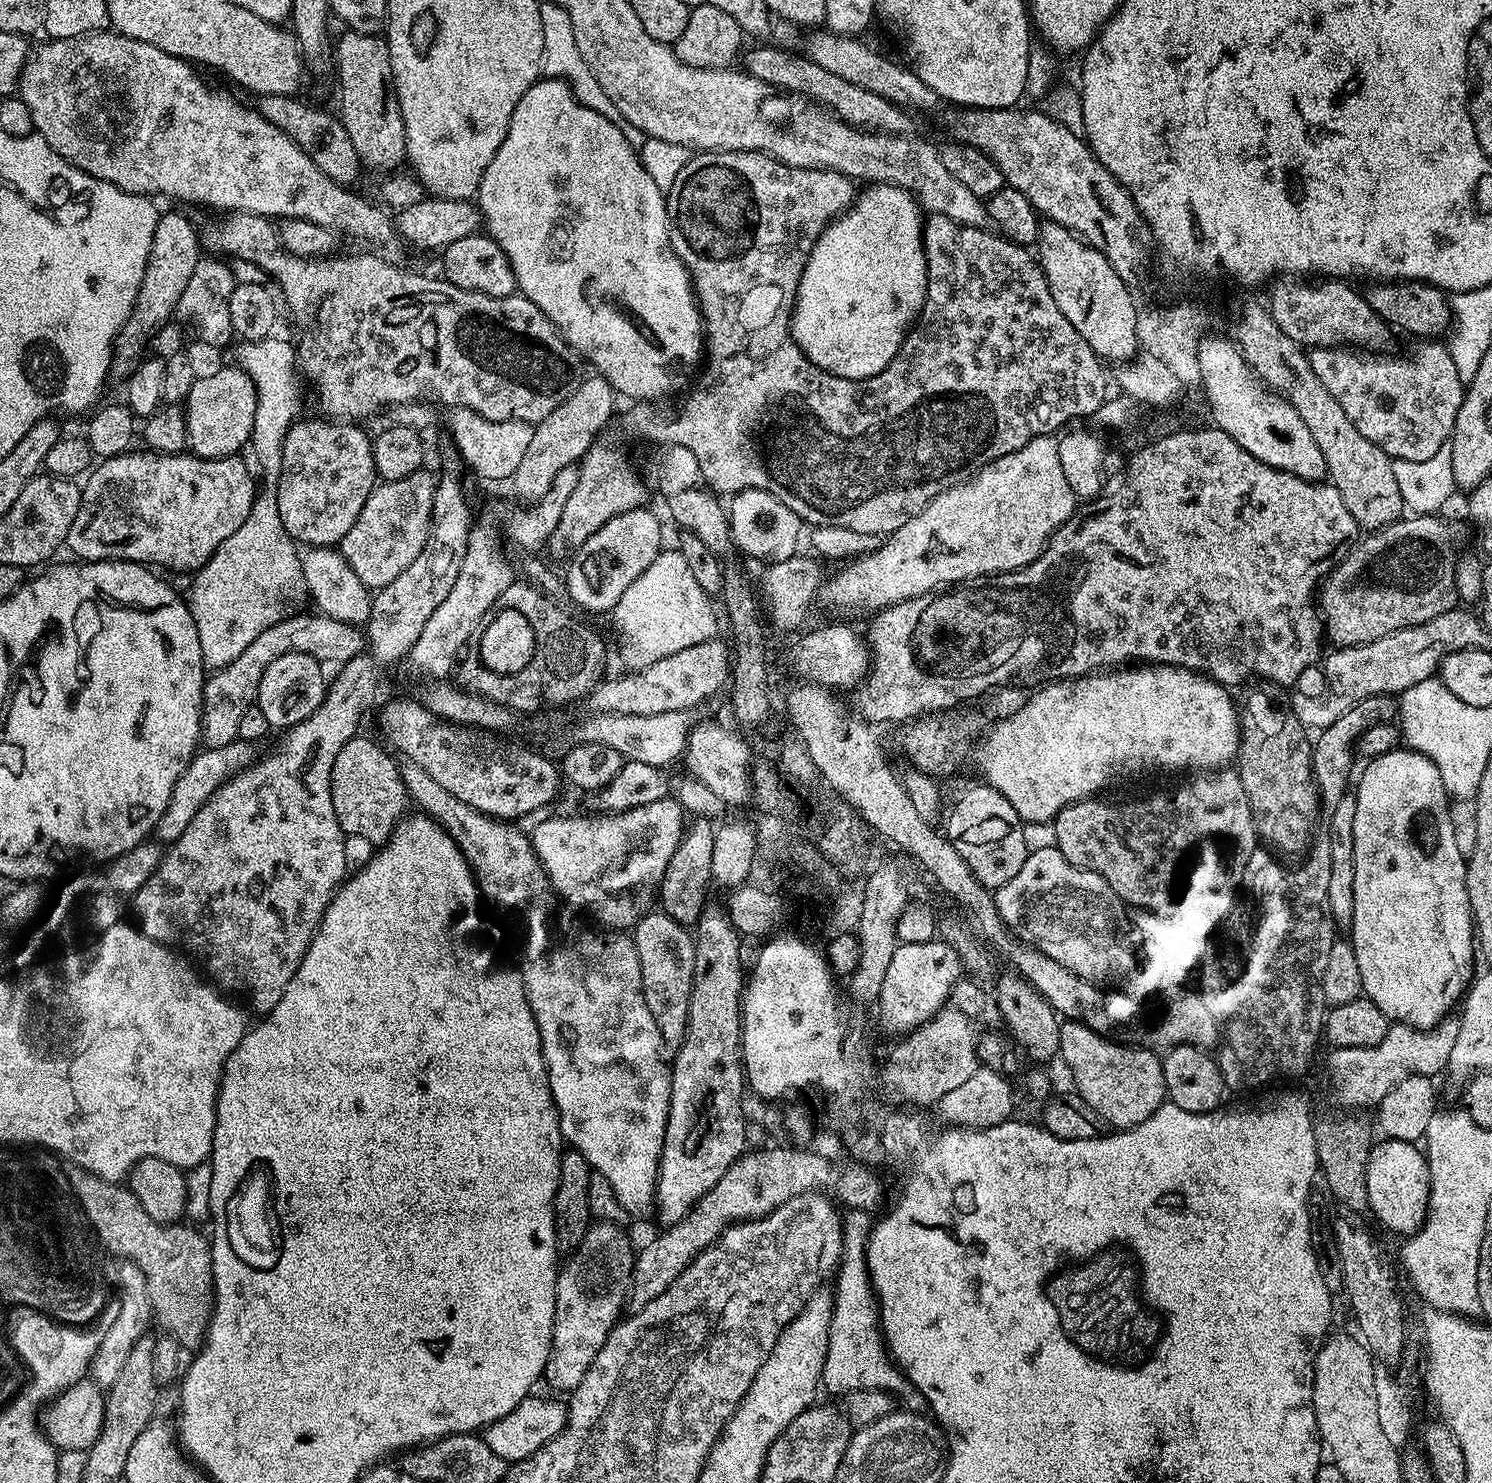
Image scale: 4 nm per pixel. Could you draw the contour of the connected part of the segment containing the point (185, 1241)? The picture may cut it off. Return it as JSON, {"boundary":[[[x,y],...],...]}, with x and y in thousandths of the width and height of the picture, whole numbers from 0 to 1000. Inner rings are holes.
{"boundary":[[[46,784],[45,786],[44,790],[46,792],[46,796],[48,800],[48,804],[51,806],[51,810],[52,810],[52,811],[55,813],[55,816],[58,819],[60,825],[62,827],[62,830],[65,837],[66,837],[70,842],[72,841],[76,846],[81,847],[82,849],[86,850],[83,851],[88,851],[92,856],[93,858],[97,860],[97,864],[99,866],[98,873],[101,880],[101,887],[103,891],[103,893],[105,893],[105,894],[108,895],[107,898],[108,899],[117,901],[121,906],[121,910],[133,910],[134,907],[137,906],[137,902],[139,898],[139,889],[142,888],[142,878],[143,876],[143,872],[142,871],[142,840],[140,834],[137,833],[137,831],[136,833],[136,832],[133,831],[133,829],[135,829],[133,827],[127,827],[123,824],[111,826],[103,824],[103,821],[101,821],[101,819],[98,819],[98,816],[95,816],[95,811],[92,811],[91,806],[89,805],[88,801],[85,800],[81,800],[80,798],[66,794],[62,790],[59,790],[55,786],[52,786],[49,784]]]}

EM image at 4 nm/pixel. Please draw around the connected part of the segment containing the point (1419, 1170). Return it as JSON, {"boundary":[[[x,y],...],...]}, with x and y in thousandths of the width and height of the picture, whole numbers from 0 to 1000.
{"boundary":[[[930,767],[920,771],[920,777],[916,786],[916,802],[917,803],[917,814],[919,819],[922,819],[933,831],[936,831],[938,835],[947,833],[954,826],[957,820],[957,808],[958,808],[958,797],[957,796],[957,780],[952,777],[948,771],[945,769],[932,769]]]}

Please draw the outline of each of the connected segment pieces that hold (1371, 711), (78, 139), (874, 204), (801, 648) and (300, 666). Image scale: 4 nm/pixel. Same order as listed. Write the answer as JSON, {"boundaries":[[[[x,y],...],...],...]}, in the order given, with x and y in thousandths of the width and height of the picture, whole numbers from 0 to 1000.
{"boundaries":[[[[921,468],[918,471],[913,471],[913,473],[905,476],[905,479],[900,480],[891,490],[887,492],[883,496],[885,497],[881,497],[879,502],[879,525],[888,537],[889,536],[893,537],[892,538],[897,537],[903,532],[901,531],[903,530],[903,523],[906,521],[906,507],[912,496],[916,495],[916,492],[918,492],[918,490],[934,488],[936,483],[937,472],[935,469]]],[[[70,20],[68,22],[61,22],[57,24],[50,24],[50,26],[42,26],[41,27],[33,26],[32,30],[29,30],[27,33],[22,34],[19,37],[19,41],[16,42],[16,47],[13,49],[13,56],[12,57],[12,64],[15,66],[15,69],[17,69],[17,71],[20,71],[20,77],[23,79],[23,85],[24,89],[28,92],[31,93],[31,96],[34,96],[34,98],[38,102],[43,108],[46,108],[50,113],[54,113],[58,117],[60,117],[63,120],[66,121],[70,121],[74,123],[78,128],[81,129],[92,129],[100,134],[104,133],[104,129],[107,132],[113,132],[115,135],[127,135],[129,138],[137,138],[139,140],[150,140],[147,142],[155,142],[157,143],[170,143],[174,146],[179,146],[180,147],[202,147],[203,148],[207,148],[214,152],[218,152],[220,155],[226,158],[230,158],[231,156],[233,159],[240,159],[244,162],[260,162],[262,159],[264,159],[264,148],[262,145],[259,146],[256,141],[252,138],[249,138],[247,135],[243,135],[240,130],[236,129],[239,128],[234,128],[231,125],[224,123],[218,117],[216,117],[216,115],[213,115],[213,112],[208,107],[202,100],[200,100],[197,95],[194,94],[192,90],[190,89],[186,85],[184,85],[181,82],[178,80],[171,72],[166,73],[161,67],[158,67],[155,65],[152,65],[150,62],[144,62],[135,52],[133,51],[132,47],[129,45],[125,40],[120,40],[119,38],[115,38],[111,36],[109,34],[106,34],[106,31],[101,31],[101,28],[95,28],[95,27],[90,27],[86,24],[81,24],[80,22],[77,20]]],[[[585,123],[574,135],[570,136],[570,140],[565,144],[561,145],[548,160],[540,179],[538,182],[538,187],[535,190],[535,198],[534,205],[531,208],[531,227],[534,233],[538,236],[538,239],[546,247],[548,247],[552,251],[559,252],[562,255],[570,255],[570,256],[580,256],[597,247],[597,244],[602,239],[607,227],[614,217],[614,214],[619,208],[619,202],[622,198],[622,185],[621,185],[621,171],[619,171],[619,150],[616,135],[612,130],[601,124]]],[[[558,419],[544,426],[540,425],[529,438],[529,448],[537,458],[558,465],[574,463],[582,454],[584,440],[580,431],[566,419]]],[[[189,441],[181,449],[178,449],[178,454],[176,454],[176,460],[173,463],[171,477],[178,481],[178,487],[181,487],[183,492],[192,492],[197,490],[200,487],[208,484],[208,481],[210,481],[210,479],[213,479],[213,476],[217,473],[218,458],[217,459],[216,452],[218,452],[215,446],[208,441]]]]}

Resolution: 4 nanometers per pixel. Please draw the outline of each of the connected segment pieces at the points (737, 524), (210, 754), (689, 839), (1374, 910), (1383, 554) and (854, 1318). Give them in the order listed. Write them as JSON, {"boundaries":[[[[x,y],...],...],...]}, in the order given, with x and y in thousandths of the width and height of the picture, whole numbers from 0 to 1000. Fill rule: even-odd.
{"boundaries":[[[[501,329],[499,332],[494,332],[490,335],[489,357],[493,369],[497,370],[501,375],[507,378],[517,379],[526,378],[534,374],[536,367],[536,356],[538,351],[519,333],[507,329]]],[[[159,498],[155,502],[145,504],[137,504],[132,506],[129,513],[122,519],[119,527],[117,527],[117,533],[114,535],[114,541],[111,541],[111,546],[109,546],[109,552],[106,552],[103,559],[103,564],[108,570],[114,570],[124,560],[125,557],[135,546],[139,539],[151,529],[155,523],[160,523],[163,518],[166,518],[172,512],[170,502],[166,499]]],[[[466,552],[464,554],[459,558],[458,564],[454,568],[454,573],[452,573],[452,579],[449,579],[449,584],[446,584],[446,589],[441,602],[441,610],[444,615],[459,624],[466,624],[475,606],[475,599],[477,596],[476,583],[480,565],[480,558],[477,552]]],[[[943,503],[932,506],[926,510],[919,510],[916,513],[914,521],[909,529],[908,536],[908,616],[905,626],[905,636],[908,645],[910,645],[910,654],[913,654],[914,671],[930,685],[931,688],[936,690],[944,690],[946,693],[960,693],[974,682],[973,679],[979,676],[987,660],[987,642],[988,645],[988,624],[985,606],[983,600],[983,575],[979,572],[976,567],[976,558],[973,556],[973,548],[971,546],[972,537],[969,530],[966,530],[966,522],[964,522],[964,517],[958,514],[952,507],[948,507]]],[[[946,347],[930,353],[928,356],[918,358],[915,361],[917,362],[915,364],[910,363],[901,377],[887,389],[883,396],[883,410],[885,407],[887,423],[895,437],[907,437],[921,433],[930,426],[958,419],[958,417],[964,417],[964,414],[972,413],[977,409],[975,378],[977,375],[976,365],[981,360],[981,356],[979,353],[970,353],[964,349],[962,347]]],[[[569,815],[564,821],[564,828],[565,829],[565,843],[564,848],[568,850],[568,854],[566,859],[562,863],[563,869],[560,878],[558,879],[558,887],[557,889],[556,902],[555,903],[555,910],[554,912],[554,918],[552,919],[552,929],[550,935],[558,940],[568,941],[572,938],[578,937],[593,937],[599,941],[607,941],[612,939],[612,935],[605,928],[603,922],[597,918],[592,905],[592,899],[589,895],[589,883],[587,879],[586,872],[584,871],[584,865],[581,858],[580,837],[577,833],[576,828],[582,829],[584,823],[583,819],[576,815]]]]}

